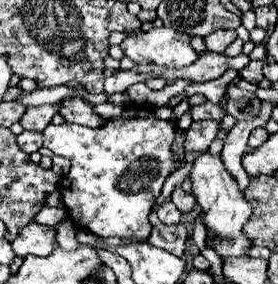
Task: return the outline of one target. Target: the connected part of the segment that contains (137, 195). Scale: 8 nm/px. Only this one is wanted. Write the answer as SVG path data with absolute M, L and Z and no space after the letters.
M130 106L126 114L108 120L100 128L84 128L80 124L50 124L44 128L44 146L54 154L64 156L72 162L70 172L62 178L60 194L66 204L68 216L74 220L78 228L84 228L96 236L118 236L130 244L140 244L148 240L152 232L152 224L148 222L148 214L160 196L164 180L178 168L178 160L172 152L172 144L176 138L178 122L176 120L160 120L152 110L144 106Z

